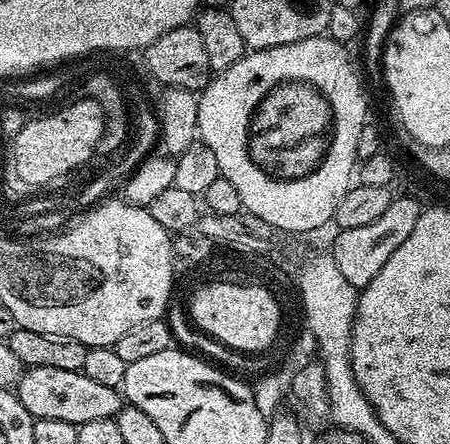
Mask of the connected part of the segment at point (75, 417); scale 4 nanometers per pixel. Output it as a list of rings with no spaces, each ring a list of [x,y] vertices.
[[[36,368],[23,369],[22,378],[16,387],[20,404],[35,419],[68,420],[78,427],[88,420],[104,420],[113,418],[124,405],[124,398],[118,390],[107,388],[105,384],[96,384],[81,370],[68,368]]]

